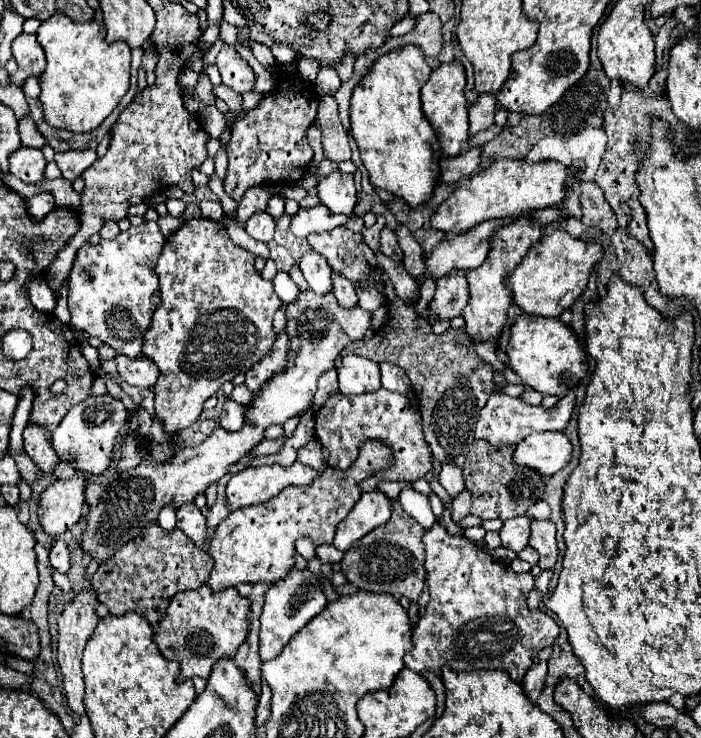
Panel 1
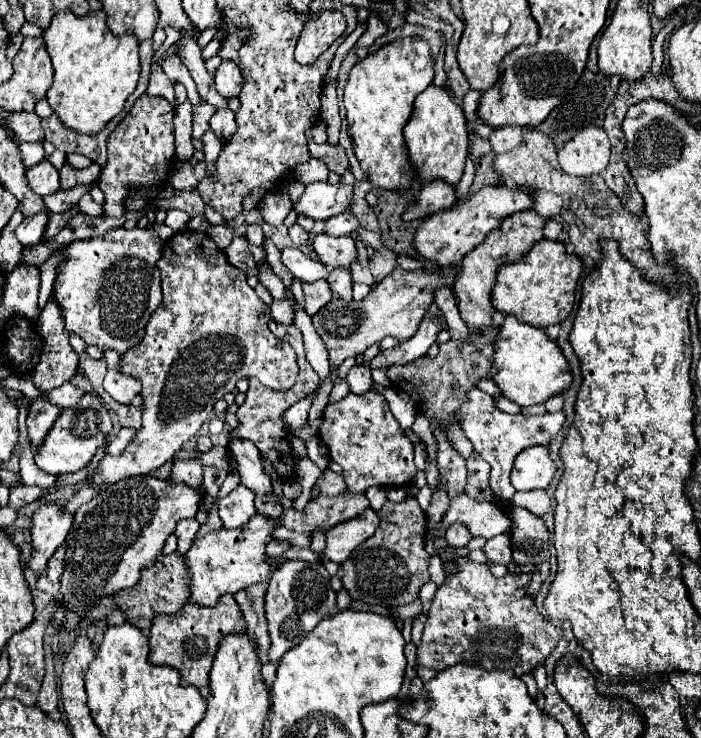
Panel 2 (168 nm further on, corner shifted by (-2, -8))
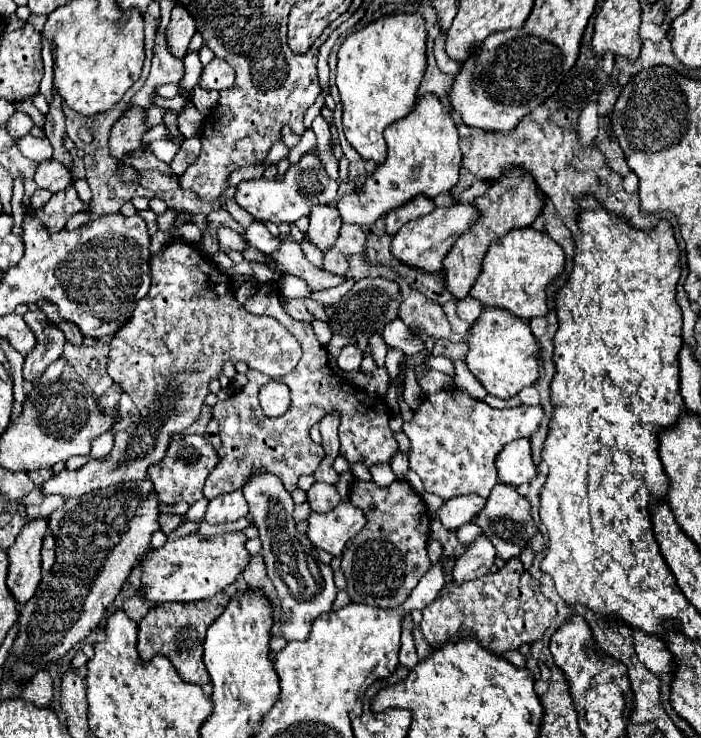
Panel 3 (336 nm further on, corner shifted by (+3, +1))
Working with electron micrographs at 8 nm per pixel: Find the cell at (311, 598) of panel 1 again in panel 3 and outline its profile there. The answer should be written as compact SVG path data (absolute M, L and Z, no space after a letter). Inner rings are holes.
M257 471L253 479L249 479L249 483L243 487L243 495L249 503L249 517L253 519L263 543L261 553L265 557L267 573L281 599L283 637L287 641L305 641L309 639L313 621L333 607L337 593L337 587L333 583L333 569L319 561L319 553L309 537L297 531L297 523L293 519L295 503L275 475Z

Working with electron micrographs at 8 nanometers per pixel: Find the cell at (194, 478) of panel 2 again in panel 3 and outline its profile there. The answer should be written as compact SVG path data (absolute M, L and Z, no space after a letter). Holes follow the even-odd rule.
M181 435L173 437L173 441L167 447L165 457L151 465L147 471L147 477L153 483L153 493L163 505L175 505L179 501L185 501L193 505L195 501L203 499L203 485L209 477L209 471L217 467L217 451L203 435Z

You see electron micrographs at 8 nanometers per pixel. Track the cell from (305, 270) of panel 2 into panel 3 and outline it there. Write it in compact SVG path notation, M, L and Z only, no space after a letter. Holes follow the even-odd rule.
M255 221L245 229L245 239L251 247L259 249L261 253L273 253L281 245L279 237L273 237L263 223L255 223Z

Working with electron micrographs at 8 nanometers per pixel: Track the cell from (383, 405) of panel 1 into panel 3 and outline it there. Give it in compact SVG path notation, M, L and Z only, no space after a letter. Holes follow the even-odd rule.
M275 283L259 285L257 293L245 303L245 309L257 315L271 315L275 319L281 319L285 327L299 339L303 347L303 357L293 369L293 373L285 375L285 385L291 389L291 409L283 413L281 417L267 417L257 401L259 389L265 385L265 375L261 371L247 371L247 385L241 387L237 393L227 397L225 401L217 401L213 407L213 417L219 421L221 431L221 447L219 457L221 463L213 469L209 479L205 481L205 497L211 501L217 495L233 493L243 489L247 479L259 471L265 469L267 473L277 475L287 491L297 489L297 479L301 475L313 475L325 457L325 451L321 445L313 445L309 439L309 429L319 419L325 417L329 411L341 413L341 425L339 425L339 437L341 437L341 455L347 457L349 465L357 461L365 461L367 467L377 463L389 463L391 455L399 449L397 441L393 439L393 431L389 429L389 409L381 397L373 397L361 387L353 387L347 381L341 381L327 363L327 349L319 343L319 339L313 333L313 327L309 323L301 323L285 313L279 287Z

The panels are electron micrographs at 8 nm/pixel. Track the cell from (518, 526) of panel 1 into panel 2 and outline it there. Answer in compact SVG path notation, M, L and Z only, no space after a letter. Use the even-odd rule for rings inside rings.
M510 532L502 534L502 536L494 536L486 542L484 546L484 552L486 556L492 560L492 562L498 562L498 564L510 564L512 562L512 552L510 552Z

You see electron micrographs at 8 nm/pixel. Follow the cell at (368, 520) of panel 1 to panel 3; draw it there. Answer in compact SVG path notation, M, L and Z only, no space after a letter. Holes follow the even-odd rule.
M339 503L329 513L311 513L307 537L317 549L331 555L341 555L349 539L353 539L365 525L365 515L351 503Z

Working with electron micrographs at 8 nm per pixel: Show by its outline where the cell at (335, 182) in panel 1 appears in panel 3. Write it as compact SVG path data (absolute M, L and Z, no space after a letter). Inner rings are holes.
M307 153L301 157L299 163L289 165L285 175L275 179L249 179L237 185L235 201L253 215L255 221L273 221L273 223L295 223L297 219L309 215L313 205L329 205L335 201L337 195L337 183L329 179L323 163L319 157Z

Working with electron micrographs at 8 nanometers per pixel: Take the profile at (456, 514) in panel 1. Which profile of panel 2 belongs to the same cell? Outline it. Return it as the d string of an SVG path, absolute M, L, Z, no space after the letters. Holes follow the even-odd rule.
M452 524L450 530L446 530L446 540L454 548L464 548L472 540L472 536L470 532L466 532L464 524Z

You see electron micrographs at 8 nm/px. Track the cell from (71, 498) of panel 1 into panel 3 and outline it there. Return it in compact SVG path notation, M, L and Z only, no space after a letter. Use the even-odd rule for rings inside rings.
M35 519L35 521L29 521L21 533L17 535L15 539L15 545L11 545L7 549L7 559L9 559L9 571L7 571L7 587L11 591L11 595L15 597L15 601L19 605L25 605L37 591L37 585L41 581L41 543L43 543L43 537L47 533L49 525L47 525L47 519Z

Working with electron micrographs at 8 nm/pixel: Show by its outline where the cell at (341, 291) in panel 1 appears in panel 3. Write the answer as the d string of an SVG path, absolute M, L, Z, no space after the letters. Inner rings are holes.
M331 247L329 251L323 253L323 269L329 273L335 273L335 275L347 275L347 271L349 271L347 257L337 247Z

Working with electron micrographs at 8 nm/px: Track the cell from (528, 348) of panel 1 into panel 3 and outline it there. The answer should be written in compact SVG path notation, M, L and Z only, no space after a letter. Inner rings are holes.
M483 307L481 317L469 329L467 345L469 351L465 355L465 363L489 395L499 399L515 397L523 387L533 385L539 377L539 363L533 357L537 351L537 341L529 329L529 323L515 319L515 315L505 309Z

